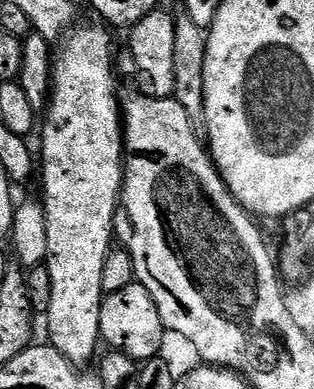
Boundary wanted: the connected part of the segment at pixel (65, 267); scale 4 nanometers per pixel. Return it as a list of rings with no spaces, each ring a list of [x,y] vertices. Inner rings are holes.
[[[84,27],[76,36],[69,39],[60,56],[55,56],[54,66],[50,71],[50,102],[48,120],[44,123],[44,199],[42,206],[46,216],[46,241],[48,242],[48,258],[46,264],[50,273],[50,305],[44,318],[48,325],[49,342],[56,351],[62,353],[78,369],[83,368],[94,355],[100,345],[101,306],[104,304],[106,292],[102,285],[102,265],[106,265],[108,250],[114,246],[114,224],[120,201],[120,188],[124,186],[124,128],[122,126],[122,103],[116,100],[116,75],[112,72],[112,39],[100,27]]]

